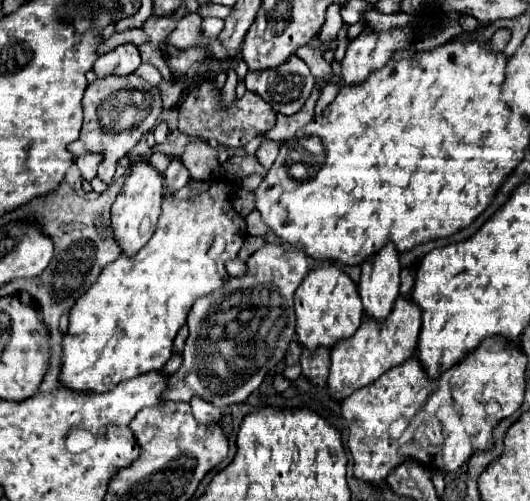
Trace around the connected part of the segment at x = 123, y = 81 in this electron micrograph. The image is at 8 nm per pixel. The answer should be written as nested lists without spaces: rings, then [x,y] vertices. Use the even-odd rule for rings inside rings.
[[[110,75],[104,79],[96,79],[88,85],[84,99],[84,125],[80,131],[80,139],[70,145],[74,157],[86,155],[86,153],[100,153],[104,157],[104,165],[98,167],[98,177],[106,183],[112,181],[114,171],[118,167],[118,161],[126,157],[142,139],[144,133],[152,131],[156,125],[158,115],[162,113],[162,99],[160,99],[160,87],[150,85],[138,75]]]

